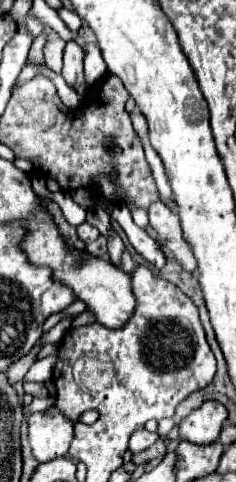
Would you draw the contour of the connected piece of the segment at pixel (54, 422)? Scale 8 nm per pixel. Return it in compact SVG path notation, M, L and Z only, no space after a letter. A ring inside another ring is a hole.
M56 407L28 415L28 441L40 463L64 457L68 453L72 433L72 421Z

